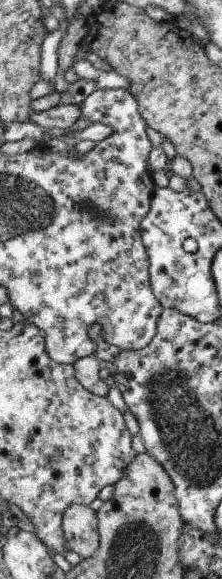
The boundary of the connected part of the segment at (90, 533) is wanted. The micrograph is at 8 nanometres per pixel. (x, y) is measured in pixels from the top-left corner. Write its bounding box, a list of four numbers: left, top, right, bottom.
[61,505,98,559]

